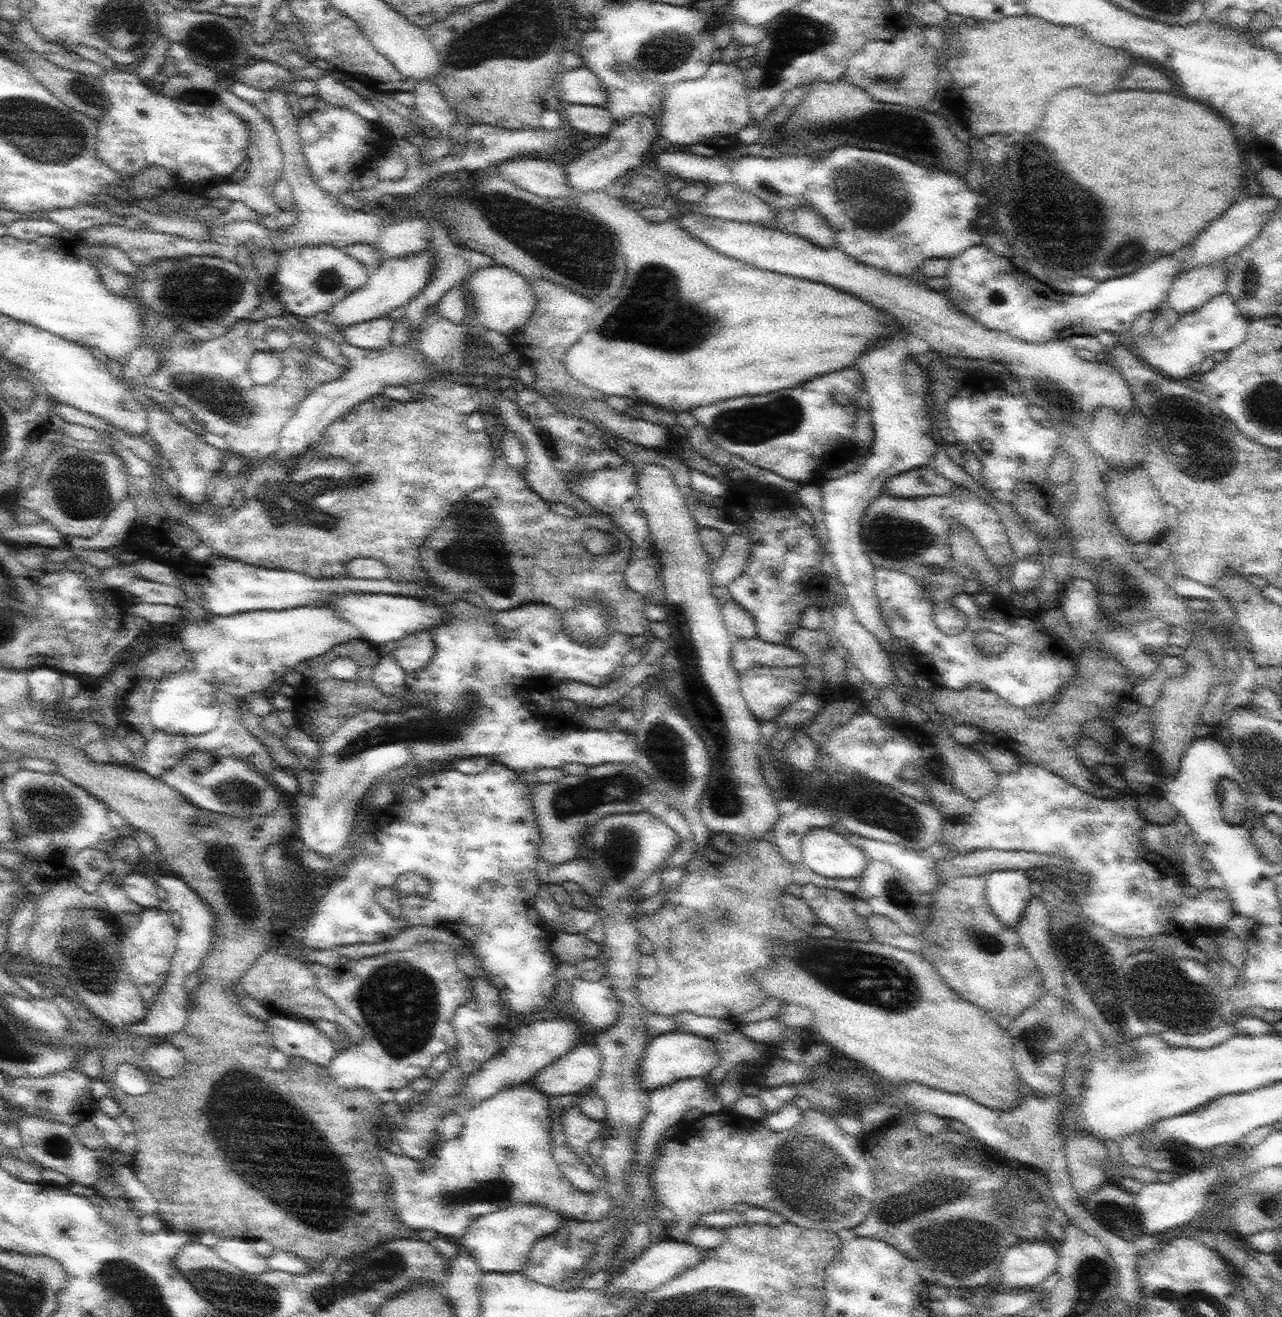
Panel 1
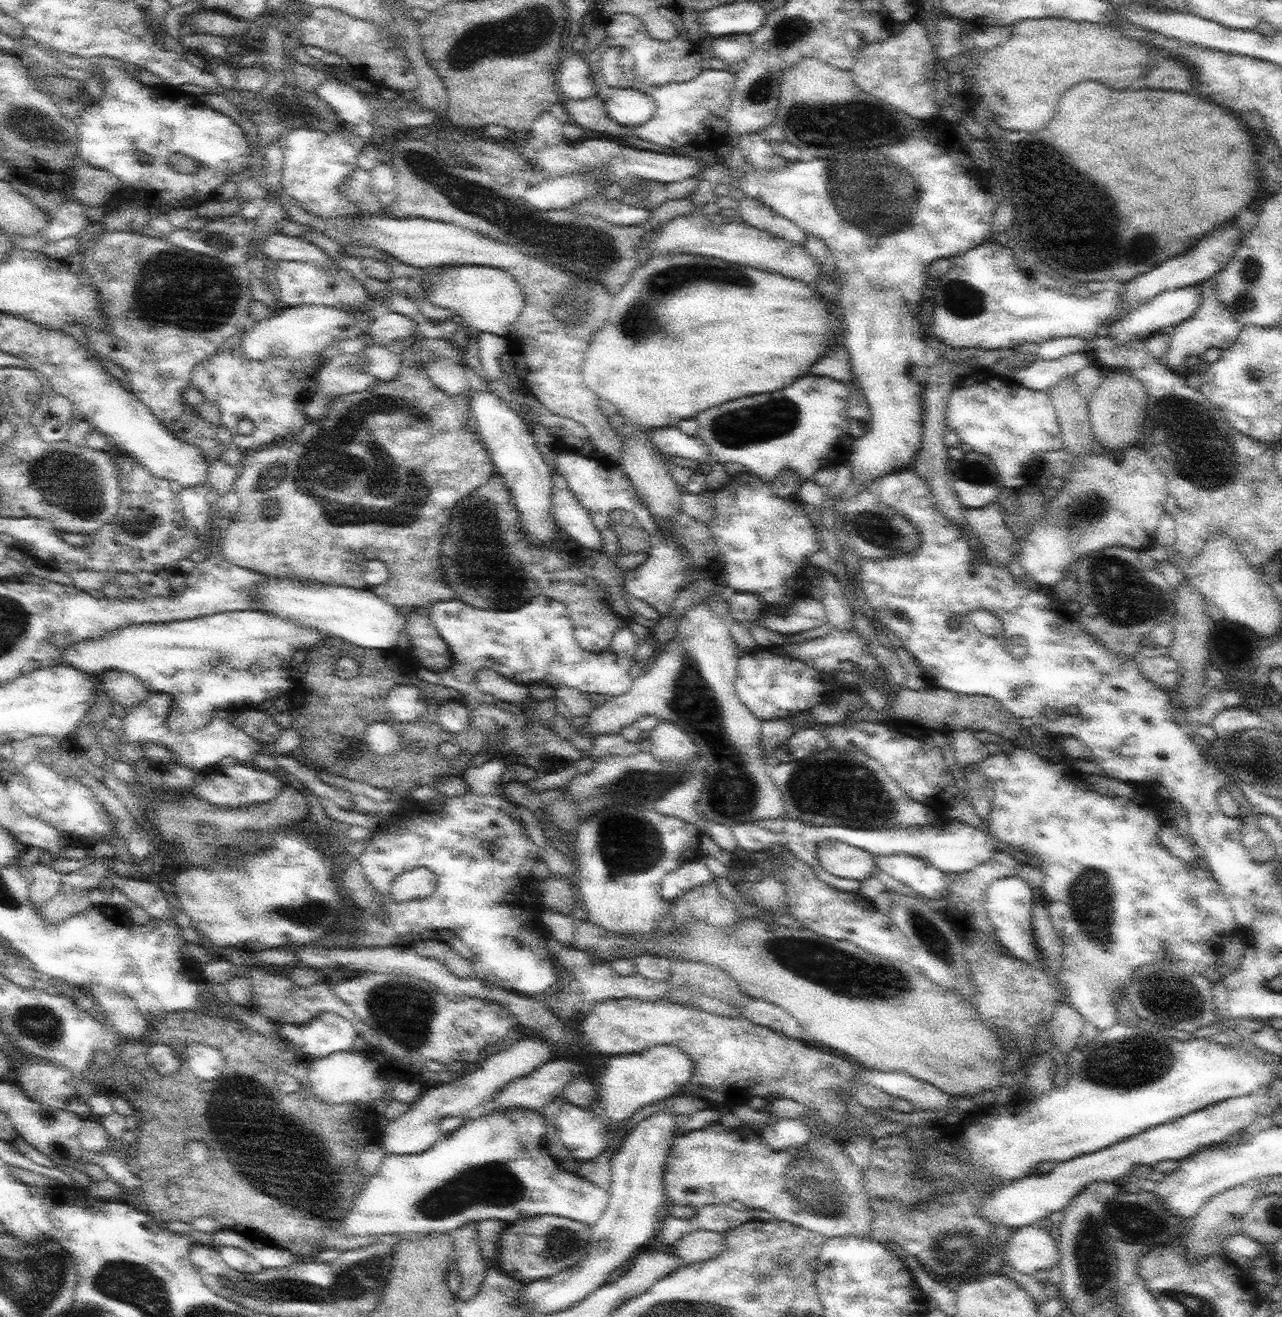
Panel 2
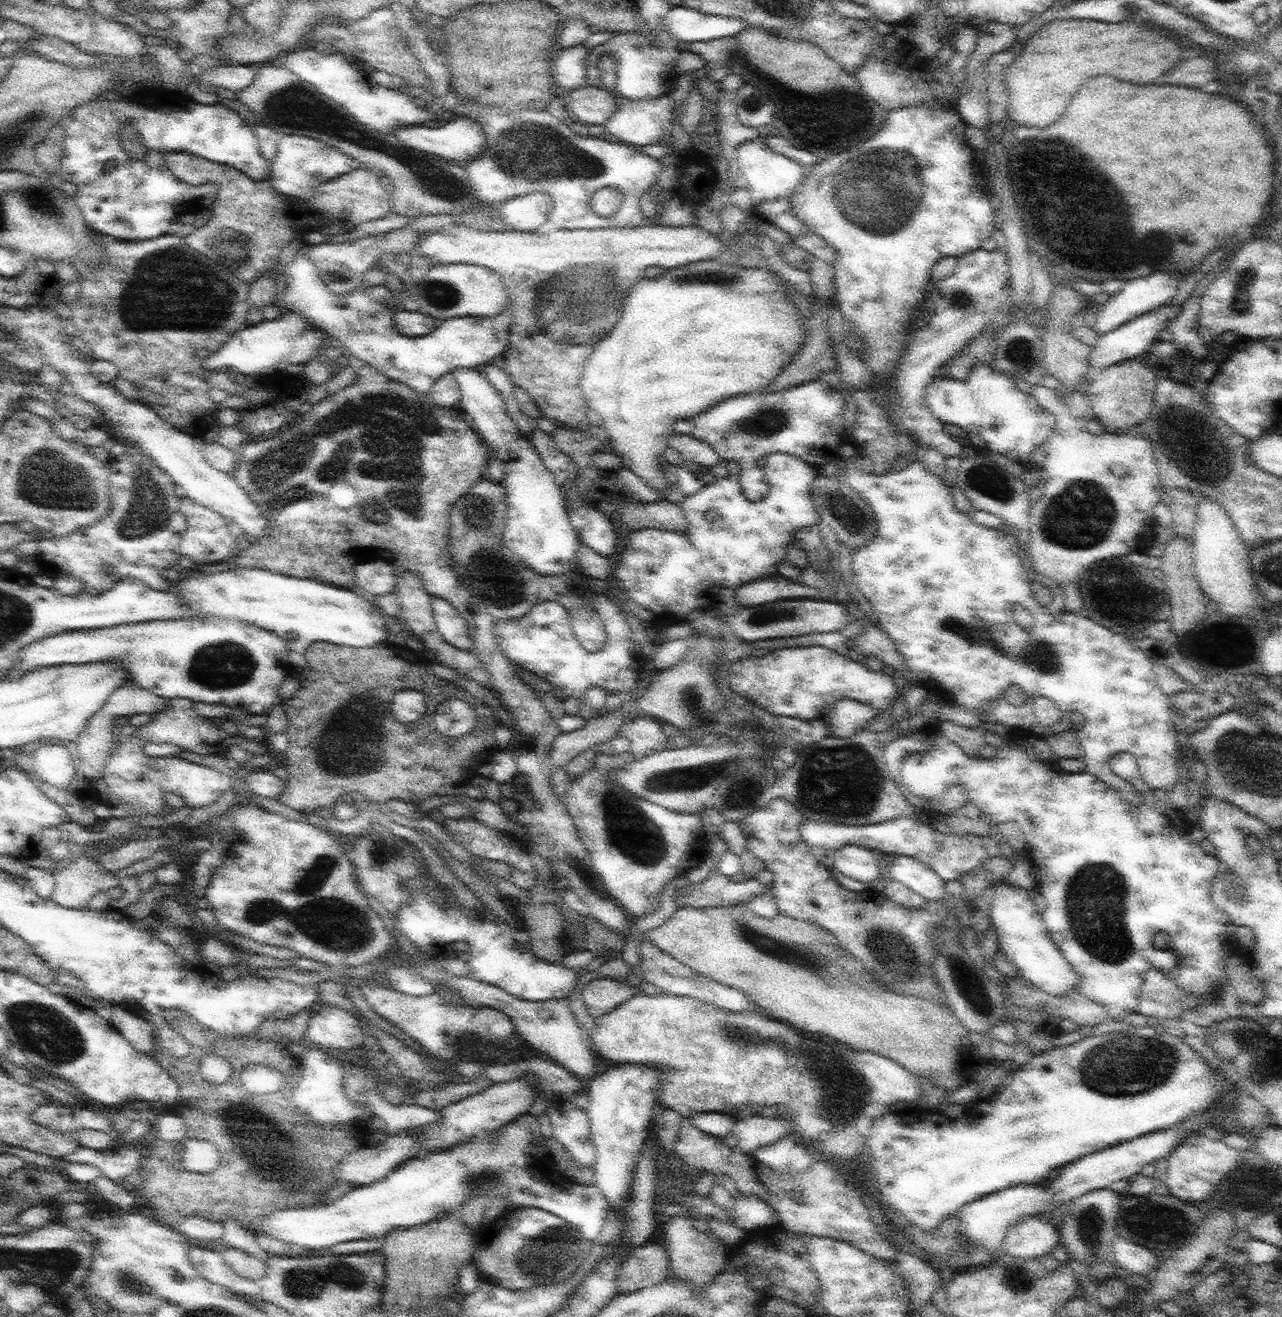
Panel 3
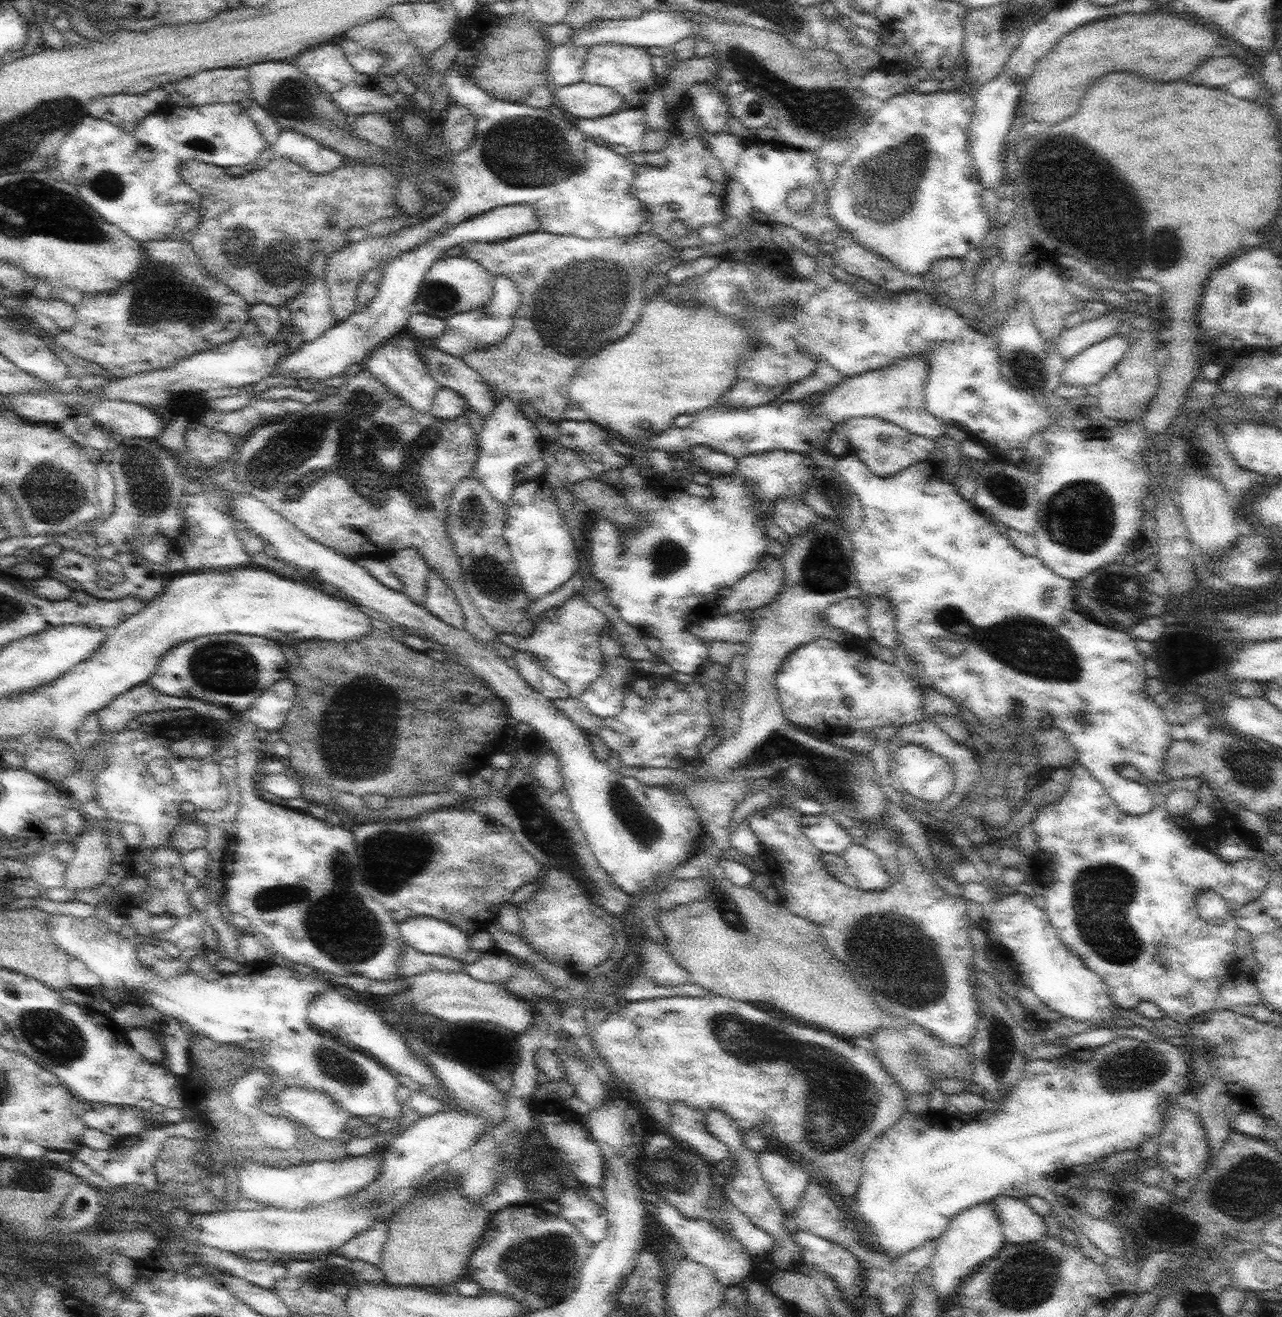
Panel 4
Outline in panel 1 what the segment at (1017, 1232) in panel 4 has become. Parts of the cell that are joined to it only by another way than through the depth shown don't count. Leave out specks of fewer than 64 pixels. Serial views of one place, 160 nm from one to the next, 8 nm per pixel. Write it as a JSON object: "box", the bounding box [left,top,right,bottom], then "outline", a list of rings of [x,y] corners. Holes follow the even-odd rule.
{"box":[1000,1240,1059,1291],"outline":[[[1046,1240],[1019,1242],[1003,1256],[1000,1288],[1005,1291],[1032,1289],[1057,1272],[1059,1250]]]}

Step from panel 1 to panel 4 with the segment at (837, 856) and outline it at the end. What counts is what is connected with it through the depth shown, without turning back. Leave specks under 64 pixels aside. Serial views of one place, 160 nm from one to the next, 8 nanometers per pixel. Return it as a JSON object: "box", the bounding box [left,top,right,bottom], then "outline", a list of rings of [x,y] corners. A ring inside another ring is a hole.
{"box":[841,843,891,893],"outline":[[[852,843],[841,855],[849,871],[858,879],[861,890],[878,893],[891,885],[887,869],[873,850],[860,843]]]}

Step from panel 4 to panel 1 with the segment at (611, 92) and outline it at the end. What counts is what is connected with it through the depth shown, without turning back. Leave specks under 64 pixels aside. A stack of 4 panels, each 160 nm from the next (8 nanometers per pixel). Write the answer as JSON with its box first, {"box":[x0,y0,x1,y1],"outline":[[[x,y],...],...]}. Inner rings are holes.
{"box":[566,105,614,136],"outline":[[[566,105],[566,116],[576,130],[602,136],[614,130],[614,118],[606,107],[592,105]]]}

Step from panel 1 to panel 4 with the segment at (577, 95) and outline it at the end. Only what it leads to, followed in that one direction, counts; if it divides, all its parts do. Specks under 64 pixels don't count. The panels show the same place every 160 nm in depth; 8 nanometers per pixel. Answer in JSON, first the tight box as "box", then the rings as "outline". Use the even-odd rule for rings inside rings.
{"box":[548,44,588,88],"outline":[[[563,44],[549,49],[548,73],[552,86],[562,88],[584,78],[588,47]]]}

